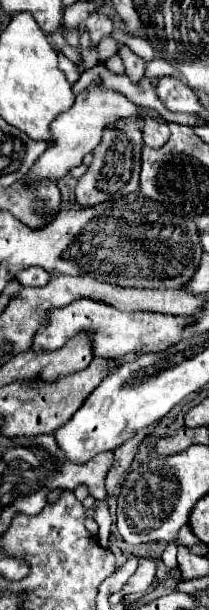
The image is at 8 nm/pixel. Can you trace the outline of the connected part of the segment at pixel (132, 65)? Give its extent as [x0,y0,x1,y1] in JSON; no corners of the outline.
[119,46,145,82]

